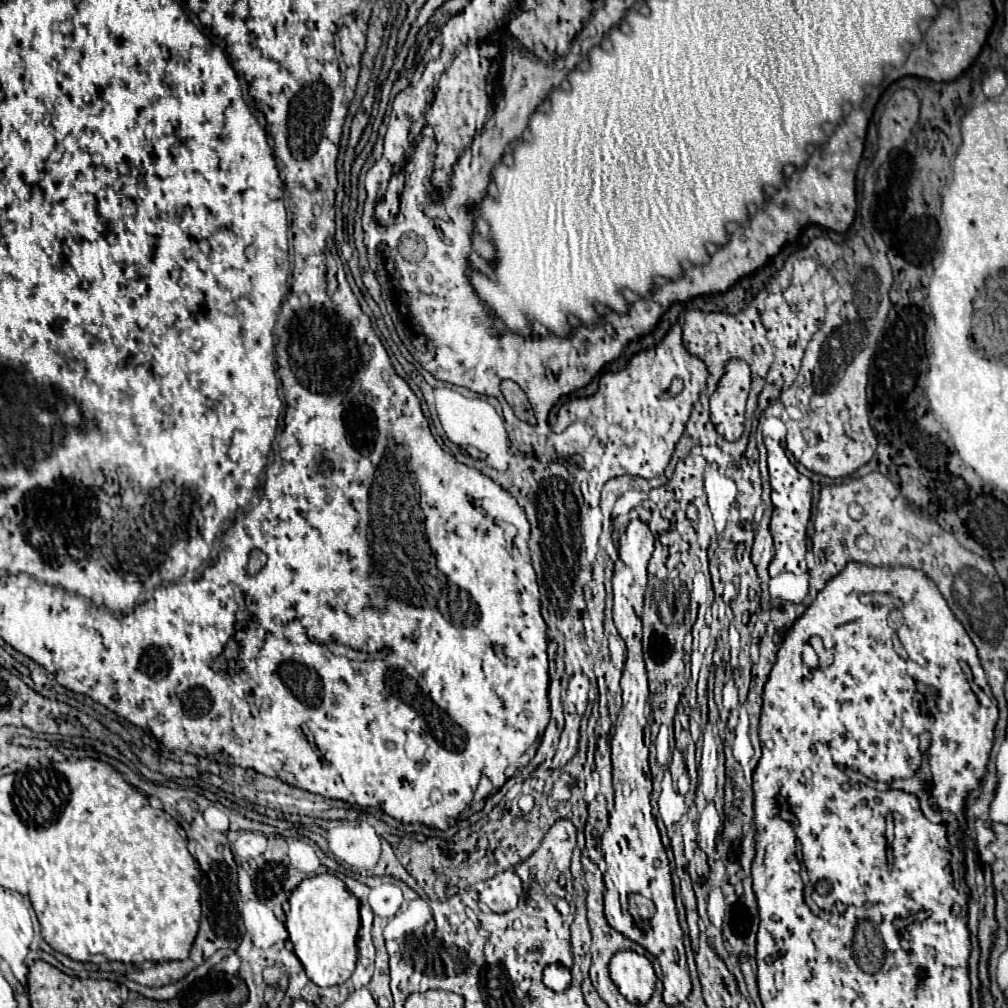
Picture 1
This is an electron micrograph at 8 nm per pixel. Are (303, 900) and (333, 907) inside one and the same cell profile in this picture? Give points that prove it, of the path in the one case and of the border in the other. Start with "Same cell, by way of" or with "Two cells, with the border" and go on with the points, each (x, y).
Same cell, by way of (317, 897)

